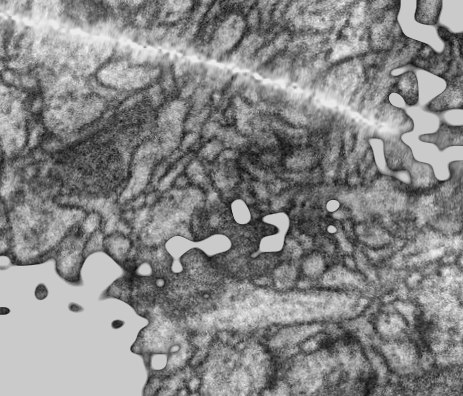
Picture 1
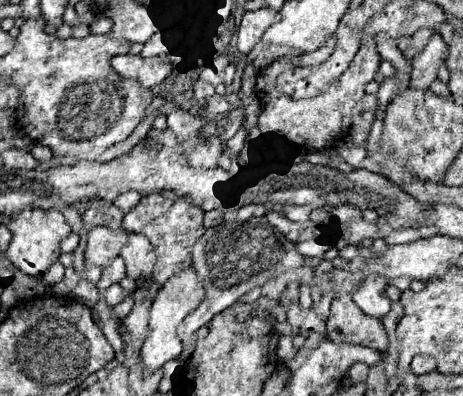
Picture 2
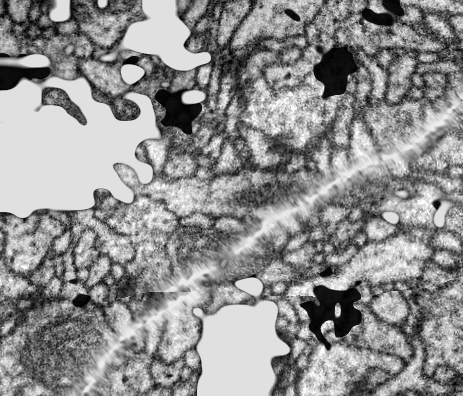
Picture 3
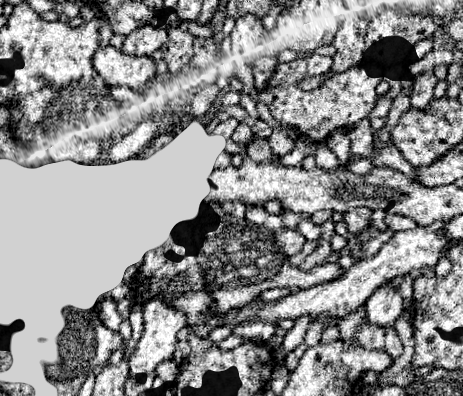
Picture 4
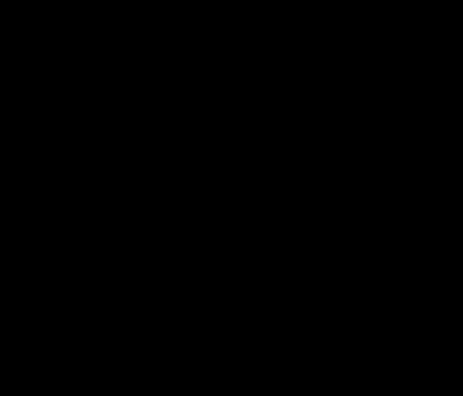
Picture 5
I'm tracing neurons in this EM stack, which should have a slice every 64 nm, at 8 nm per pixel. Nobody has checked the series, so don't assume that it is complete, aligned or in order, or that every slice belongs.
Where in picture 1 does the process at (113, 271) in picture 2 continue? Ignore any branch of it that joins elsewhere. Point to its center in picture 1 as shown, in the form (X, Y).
(118, 246)

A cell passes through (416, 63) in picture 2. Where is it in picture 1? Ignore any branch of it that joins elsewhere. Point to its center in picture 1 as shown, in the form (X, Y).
(410, 82)

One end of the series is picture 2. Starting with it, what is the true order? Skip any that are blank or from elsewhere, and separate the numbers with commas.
2, 3, 4, 1

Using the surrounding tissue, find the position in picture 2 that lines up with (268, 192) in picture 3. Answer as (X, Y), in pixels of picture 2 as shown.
(286, 180)

